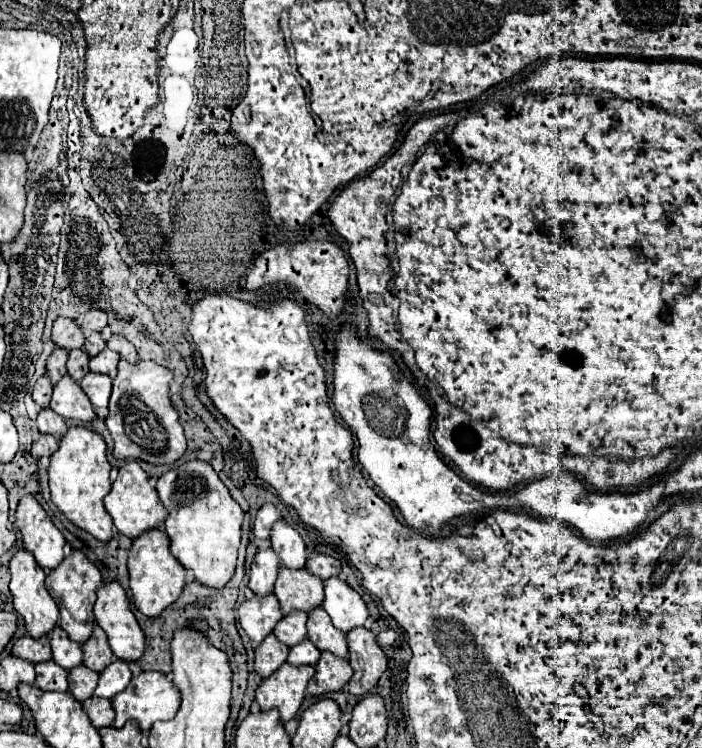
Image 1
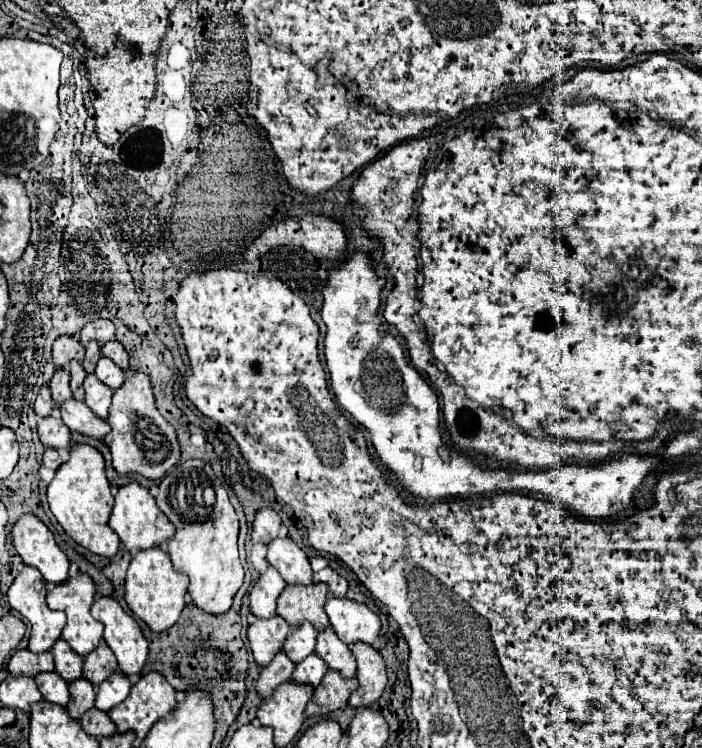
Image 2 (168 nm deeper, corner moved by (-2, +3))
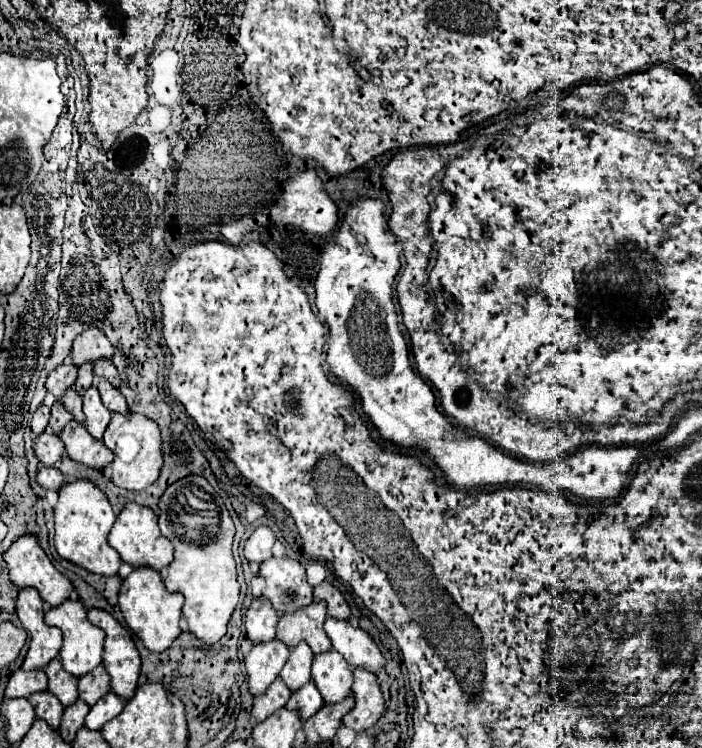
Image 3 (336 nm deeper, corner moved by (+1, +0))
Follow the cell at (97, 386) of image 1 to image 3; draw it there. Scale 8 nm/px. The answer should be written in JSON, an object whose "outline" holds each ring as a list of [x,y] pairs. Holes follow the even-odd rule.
{"outline":[[[96,387],[86,389],[84,393],[84,413],[86,413],[86,429],[90,431],[92,437],[102,439],[108,421],[110,421],[110,411],[106,409],[106,405],[102,405],[100,393]]]}

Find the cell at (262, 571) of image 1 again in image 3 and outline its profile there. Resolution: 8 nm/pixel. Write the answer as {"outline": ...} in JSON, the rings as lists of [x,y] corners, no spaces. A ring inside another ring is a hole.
{"outline":[[[256,597],[252,599],[248,611],[246,611],[246,635],[254,643],[260,641],[270,641],[276,637],[276,623],[278,623],[278,613],[274,613],[274,607],[266,597]]]}

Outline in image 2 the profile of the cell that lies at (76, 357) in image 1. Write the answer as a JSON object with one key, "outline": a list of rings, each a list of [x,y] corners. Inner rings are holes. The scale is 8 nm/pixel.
{"outline":[[[71,362],[69,364],[69,376],[71,376],[71,390],[73,390],[73,398],[75,400],[83,400],[85,398],[85,392],[83,392],[83,380],[85,380],[85,370],[77,364],[77,362]]]}

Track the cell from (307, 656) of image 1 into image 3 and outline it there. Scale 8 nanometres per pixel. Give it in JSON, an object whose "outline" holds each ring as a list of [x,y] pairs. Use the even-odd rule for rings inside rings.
{"outline":[[[308,681],[306,685],[302,685],[302,689],[298,689],[298,693],[292,693],[286,707],[288,709],[300,709],[300,717],[302,721],[308,719],[310,715],[314,715],[320,707],[322,707],[322,695],[318,693],[316,685],[312,681]]]}

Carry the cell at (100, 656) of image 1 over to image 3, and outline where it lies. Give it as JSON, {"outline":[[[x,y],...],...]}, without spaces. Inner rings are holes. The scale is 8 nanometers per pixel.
{"outline":[[[102,663],[96,669],[92,669],[86,677],[80,677],[78,693],[80,693],[80,699],[86,701],[88,705],[94,705],[108,691],[110,691],[110,677],[106,677]]]}

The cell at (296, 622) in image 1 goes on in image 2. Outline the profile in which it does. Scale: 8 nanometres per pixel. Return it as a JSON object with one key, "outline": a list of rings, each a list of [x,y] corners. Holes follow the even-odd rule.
{"outline":[[[301,624],[297,630],[291,630],[289,638],[285,640],[283,652],[293,664],[297,664],[315,652],[315,638],[317,638],[317,630],[313,630],[313,626],[309,624]]]}

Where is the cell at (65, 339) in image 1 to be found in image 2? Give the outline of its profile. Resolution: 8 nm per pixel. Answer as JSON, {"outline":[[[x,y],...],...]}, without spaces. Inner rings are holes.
{"outline":[[[61,336],[53,344],[53,364],[57,368],[65,368],[71,360],[81,362],[83,356],[85,356],[85,348],[81,346],[81,342],[77,342],[77,336],[75,338]]]}

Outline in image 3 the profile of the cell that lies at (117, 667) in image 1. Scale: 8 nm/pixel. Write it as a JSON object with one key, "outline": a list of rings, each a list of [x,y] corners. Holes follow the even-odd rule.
{"outline":[[[110,691],[110,693],[108,693],[106,697],[102,697],[96,705],[92,705],[90,713],[86,715],[86,727],[88,727],[88,729],[96,729],[96,731],[102,729],[106,721],[114,719],[114,717],[122,711],[122,707],[124,707],[122,699]]]}

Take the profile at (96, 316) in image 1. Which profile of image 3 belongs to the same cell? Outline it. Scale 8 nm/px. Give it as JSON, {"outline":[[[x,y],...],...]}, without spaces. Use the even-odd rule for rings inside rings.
{"outline":[[[86,329],[74,339],[74,345],[72,345],[74,365],[92,363],[100,357],[112,357],[112,353],[114,349],[100,329]]]}

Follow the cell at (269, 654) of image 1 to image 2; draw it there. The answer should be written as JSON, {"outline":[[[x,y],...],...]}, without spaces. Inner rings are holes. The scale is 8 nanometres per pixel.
{"outline":[[[285,652],[277,654],[277,658],[273,658],[273,662],[259,674],[259,680],[257,680],[259,696],[263,700],[267,700],[279,684],[291,680],[293,670],[295,670],[295,666],[293,666],[293,662],[289,662],[289,658],[285,658]]]}

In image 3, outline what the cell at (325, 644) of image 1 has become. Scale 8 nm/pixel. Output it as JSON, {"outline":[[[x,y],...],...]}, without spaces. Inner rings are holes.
{"outline":[[[334,649],[314,655],[312,679],[326,703],[338,703],[350,695],[352,687],[350,665],[346,665],[346,661],[342,661],[342,655],[334,653]]]}

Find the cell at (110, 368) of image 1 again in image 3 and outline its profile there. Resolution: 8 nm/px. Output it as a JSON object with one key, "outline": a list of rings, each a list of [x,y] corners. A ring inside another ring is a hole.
{"outline":[[[98,381],[98,391],[102,395],[102,401],[104,405],[110,409],[110,411],[118,411],[118,413],[126,413],[128,405],[126,405],[126,399],[124,395],[120,393],[118,387],[110,385],[110,381]]]}

